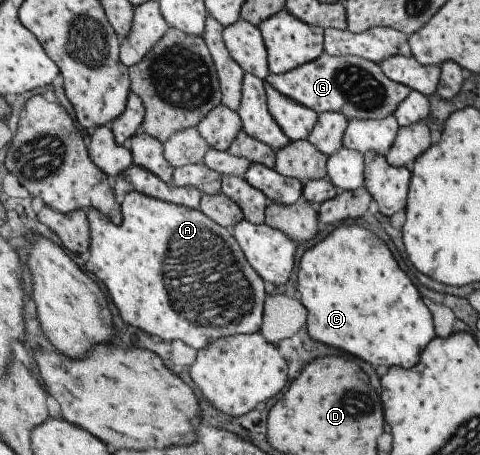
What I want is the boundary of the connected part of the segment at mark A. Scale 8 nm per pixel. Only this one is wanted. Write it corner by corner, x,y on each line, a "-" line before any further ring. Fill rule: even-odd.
140,191
129,192
127,195
124,195
124,201
121,206
122,221
119,225
115,225
98,209
89,208
89,211
87,211
86,214
90,227
90,244
88,249
91,255
86,263
86,267
89,273
95,275
95,277
107,287
107,291
109,291
109,295
111,295
111,299
113,299
113,303
117,306
120,316
125,323
134,327
141,327
141,329
145,329
149,335
157,335
157,337
165,339
165,342
173,340
184,341
188,346
196,350
203,349
207,347
211,341
222,337
235,334
252,334
260,331
264,312
264,299
266,298
265,288
263,287
264,279
247,261
241,246
237,243
235,237
233,237
231,229
215,223
215,221
209,219
201,210
163,201
145,195

